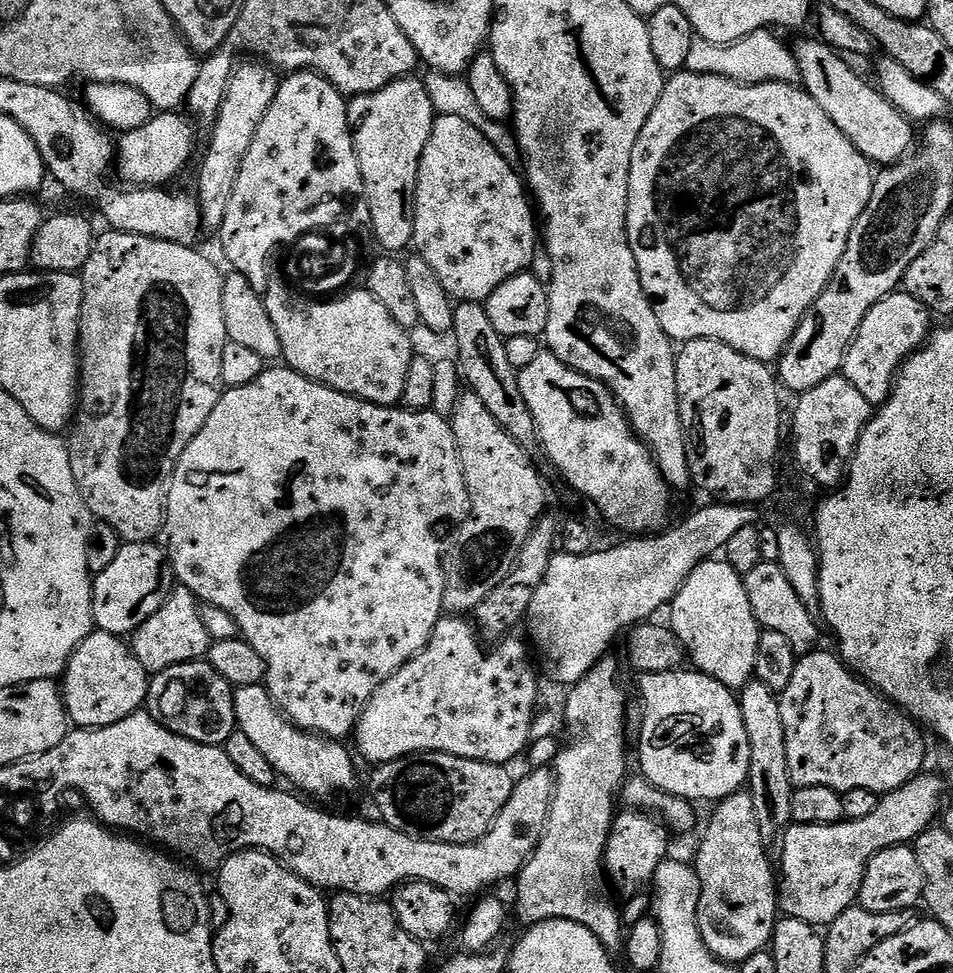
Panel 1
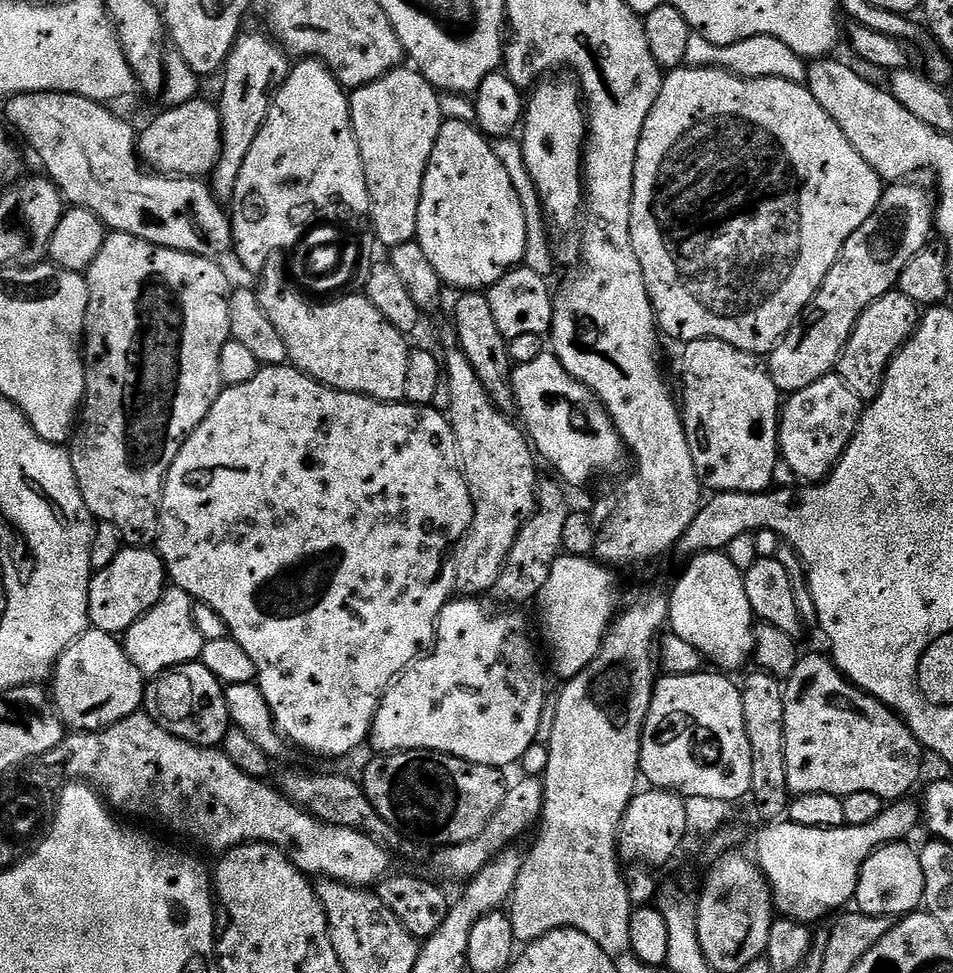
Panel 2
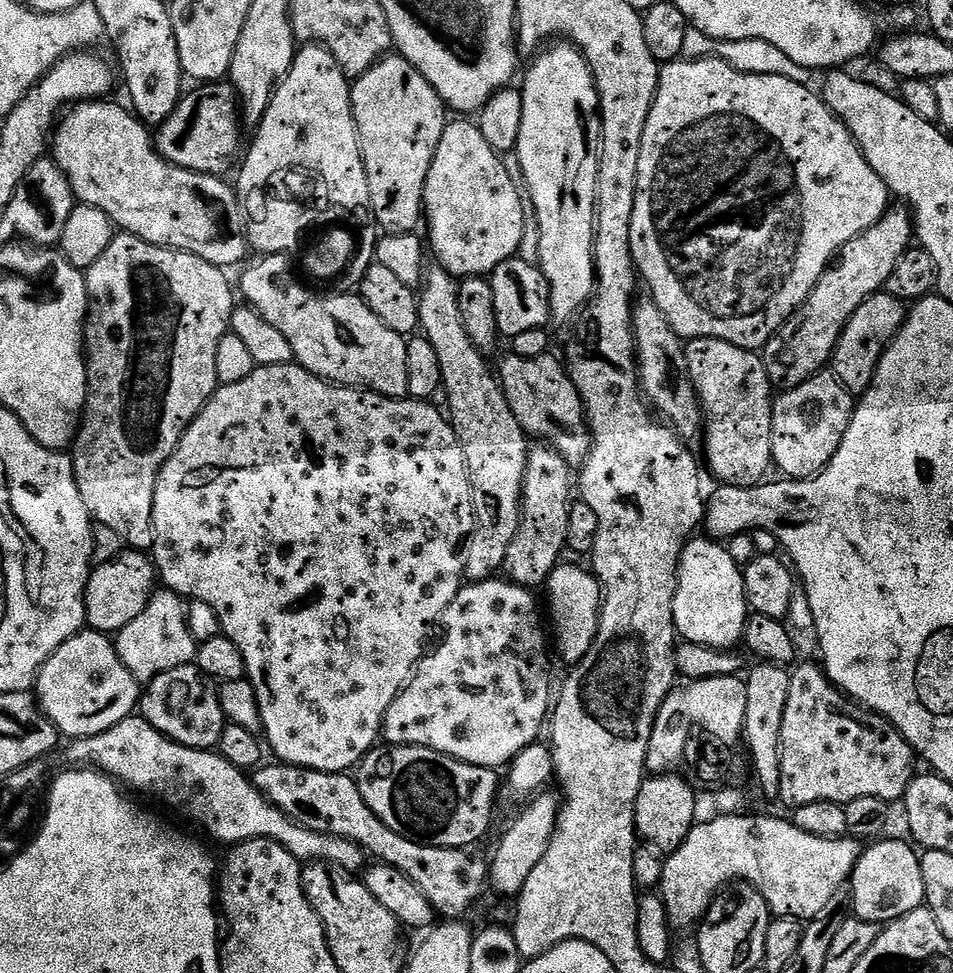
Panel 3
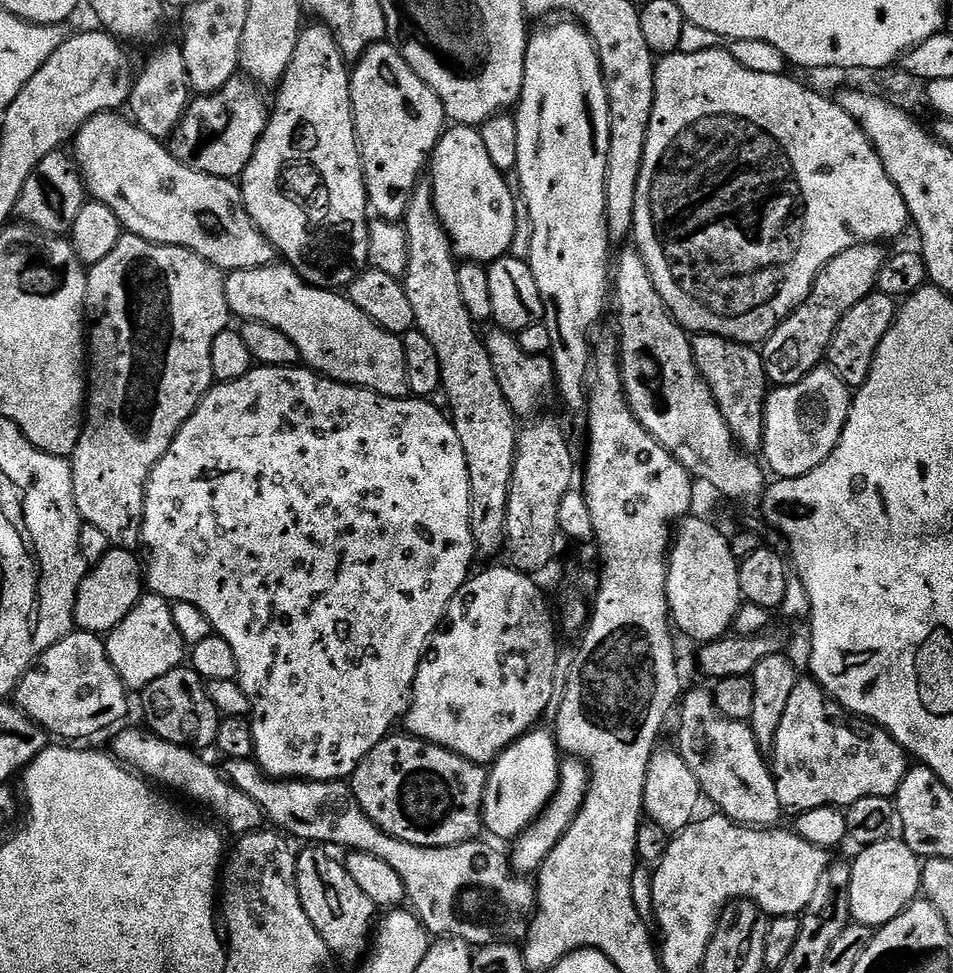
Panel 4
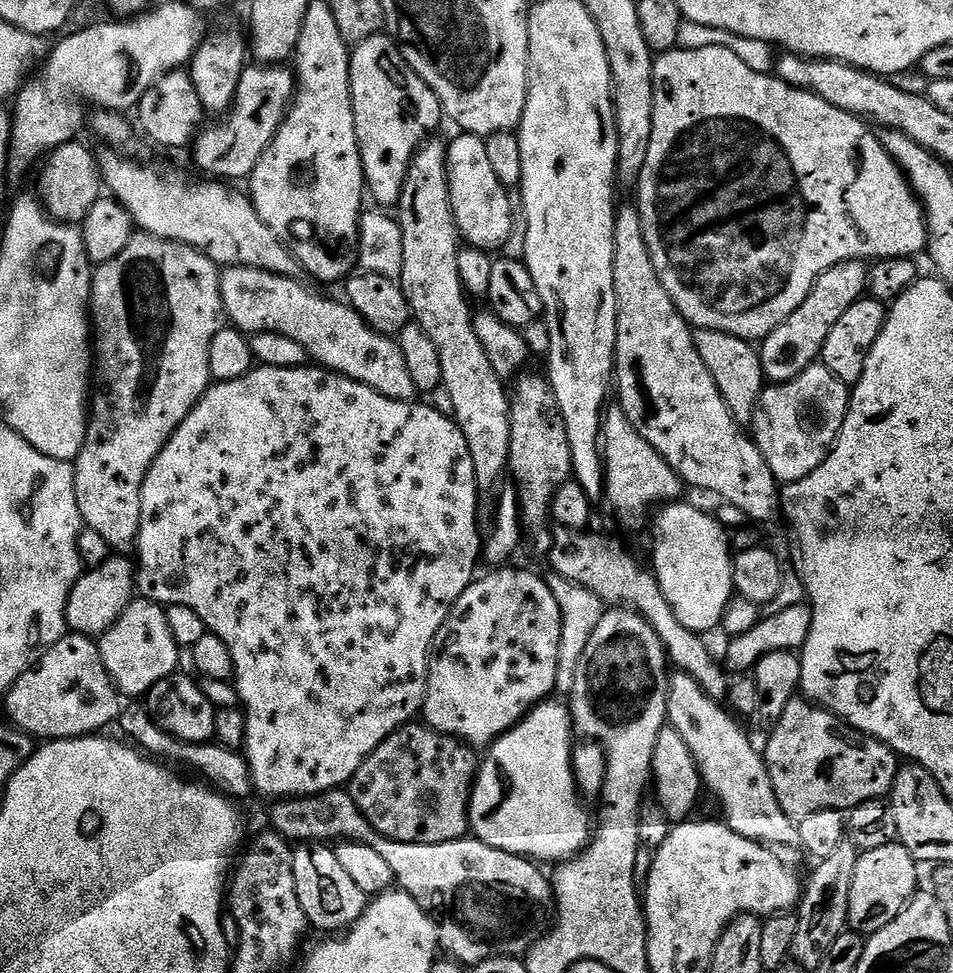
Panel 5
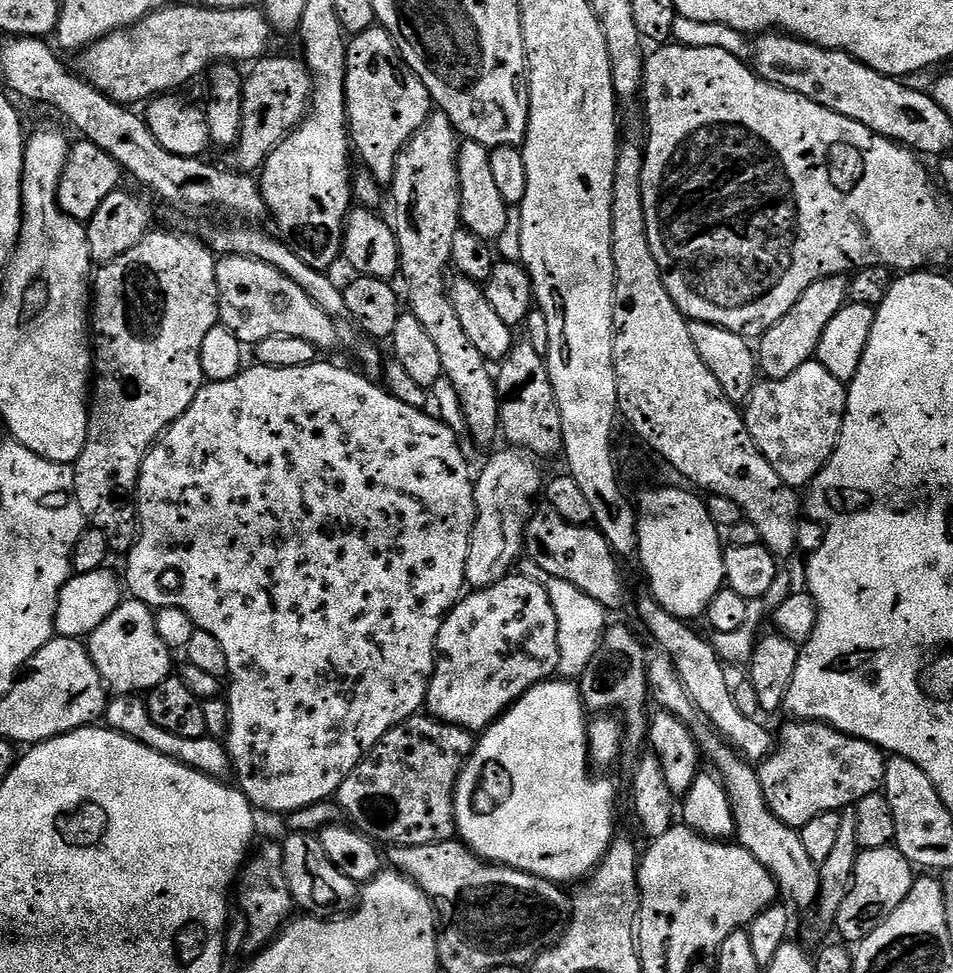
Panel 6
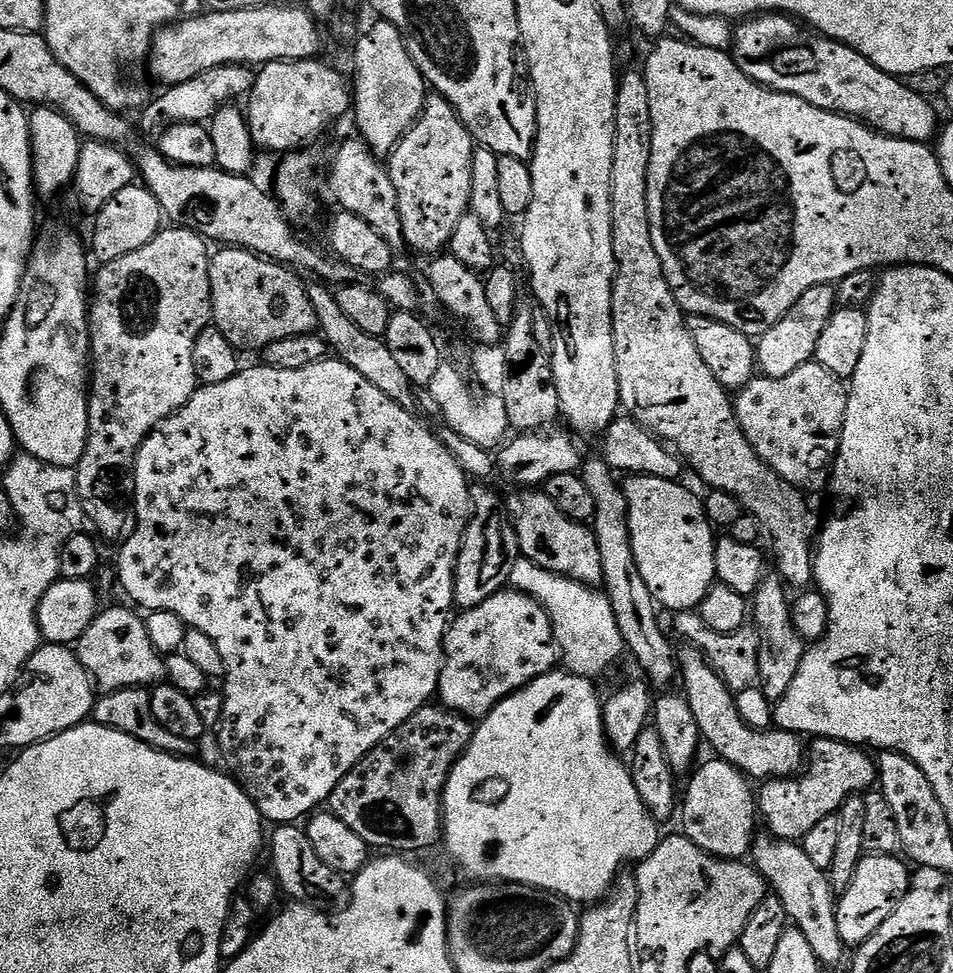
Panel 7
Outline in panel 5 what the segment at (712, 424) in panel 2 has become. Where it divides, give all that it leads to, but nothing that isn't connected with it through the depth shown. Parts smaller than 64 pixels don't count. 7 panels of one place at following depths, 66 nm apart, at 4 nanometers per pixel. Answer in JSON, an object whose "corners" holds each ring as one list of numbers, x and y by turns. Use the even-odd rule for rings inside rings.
{"corners":[[695,329,692,340,696,343,702,362,706,362,706,370,710,370,732,417,741,426,751,425,752,415,756,412,756,403,760,401,760,394,766,387,759,351,749,341,718,330]]}

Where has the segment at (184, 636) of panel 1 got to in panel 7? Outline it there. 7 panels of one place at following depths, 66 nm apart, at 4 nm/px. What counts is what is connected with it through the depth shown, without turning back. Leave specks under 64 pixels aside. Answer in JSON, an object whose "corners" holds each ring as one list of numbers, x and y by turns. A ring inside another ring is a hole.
{"corners":[[131,607,107,608,96,613,94,622,86,626,86,634,76,641,74,651,77,658,92,675,97,689,104,692,155,685,165,675,165,657,154,650,154,642,150,642,150,634,146,634,144,616]]}

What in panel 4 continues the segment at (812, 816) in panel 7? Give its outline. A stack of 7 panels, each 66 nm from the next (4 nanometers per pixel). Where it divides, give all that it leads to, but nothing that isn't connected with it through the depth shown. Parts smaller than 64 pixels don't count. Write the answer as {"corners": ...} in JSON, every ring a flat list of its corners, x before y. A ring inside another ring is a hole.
{"corners":[[797,679,794,690,786,701,782,722,778,722,778,734,770,749,770,771,778,790,778,802,785,813,799,814,806,810,818,810,818,806,846,810,854,802,858,802,858,798,895,797,909,767,908,753,887,730,871,720,847,712,811,679]]}

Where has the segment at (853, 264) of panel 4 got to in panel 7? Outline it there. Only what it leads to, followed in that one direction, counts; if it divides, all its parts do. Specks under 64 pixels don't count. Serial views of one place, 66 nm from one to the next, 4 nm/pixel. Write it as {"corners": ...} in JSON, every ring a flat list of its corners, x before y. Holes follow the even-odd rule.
{"corners":[[833,285,810,286,810,290,806,290,806,294,802,294,802,298,794,302,794,306,790,306,788,313,755,341,759,371,770,378,786,378,786,374,794,374,798,366,813,363,818,337,837,307,836,289]]}

